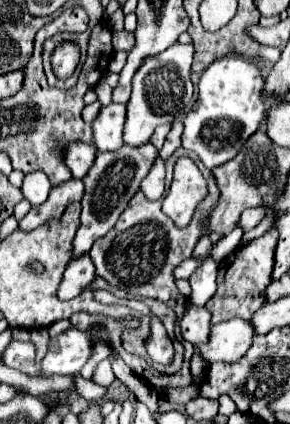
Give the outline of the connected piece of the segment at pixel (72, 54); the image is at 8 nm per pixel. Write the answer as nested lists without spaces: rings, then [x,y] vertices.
[[[65,42],[57,47],[51,56],[52,71],[60,79],[68,79],[80,60],[79,47],[72,42]]]

